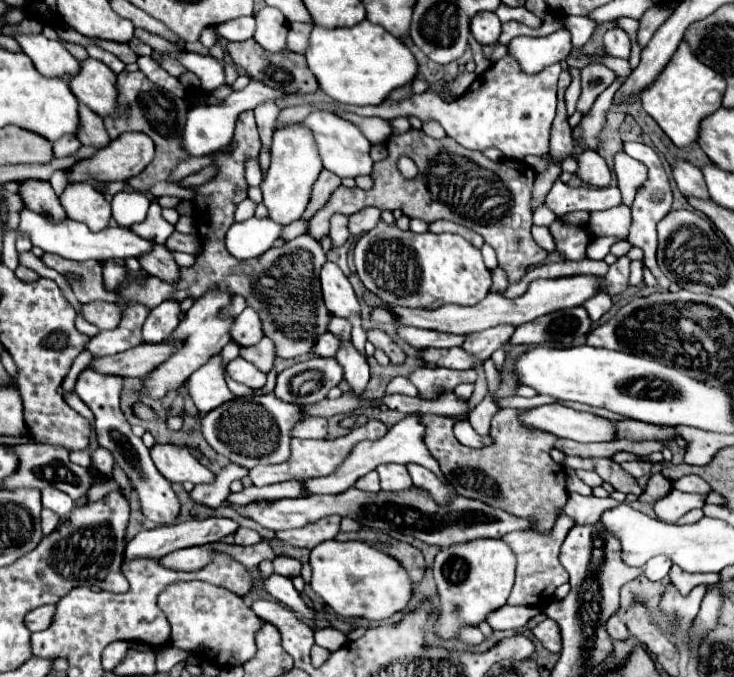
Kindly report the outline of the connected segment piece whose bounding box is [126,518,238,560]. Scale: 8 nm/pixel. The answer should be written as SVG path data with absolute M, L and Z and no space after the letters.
M206 518L206 520L190 520L182 524L172 524L172 526L160 526L148 532L140 532L134 540L130 540L126 546L126 560L136 558L136 556L166 556L180 548L220 542L224 536L234 534L236 530L238 530L238 522L230 518Z

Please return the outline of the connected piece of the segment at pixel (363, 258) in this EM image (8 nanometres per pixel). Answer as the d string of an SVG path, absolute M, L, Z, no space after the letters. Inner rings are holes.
M380 222L358 240L354 262L360 280L370 292L406 308L434 310L442 304L474 306L486 298L492 286L492 276L484 268L480 250L456 234L414 234Z

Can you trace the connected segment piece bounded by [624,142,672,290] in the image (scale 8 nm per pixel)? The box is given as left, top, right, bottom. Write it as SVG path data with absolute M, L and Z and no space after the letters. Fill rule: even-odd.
M626 142L624 144L624 152L636 160L640 160L646 168L648 168L648 180L638 188L638 194L636 194L636 200L632 204L632 226L630 226L630 234L628 234L628 242L632 246L638 246L644 250L644 264L646 268L654 274L654 278L658 280L658 286L668 290L670 286L670 280L660 272L658 264L656 264L656 246L658 246L658 236L656 236L656 224L672 210L672 188L670 188L670 182L668 182L668 176L664 172L664 166L658 158L658 154L646 146L646 144L640 144L640 142Z

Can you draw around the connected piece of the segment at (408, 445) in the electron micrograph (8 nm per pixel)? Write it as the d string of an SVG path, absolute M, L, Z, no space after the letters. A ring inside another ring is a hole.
M410 414L406 416L404 420L400 420L396 426L392 426L388 430L388 434L380 440L364 440L364 442L358 442L352 452L348 454L348 458L334 470L334 474L326 476L326 478L312 478L312 480L304 480L302 482L302 488L304 488L304 496L312 496L312 494L340 494L340 492L346 492L348 488L354 486L354 482L358 478L362 478L364 474L376 470L380 464L388 464L388 462L396 462L396 464L420 464L428 470L432 470L434 474L438 474L442 480L442 472L438 468L438 462L432 458L432 454L428 452L426 444L424 444L424 424L420 422L420 414Z

